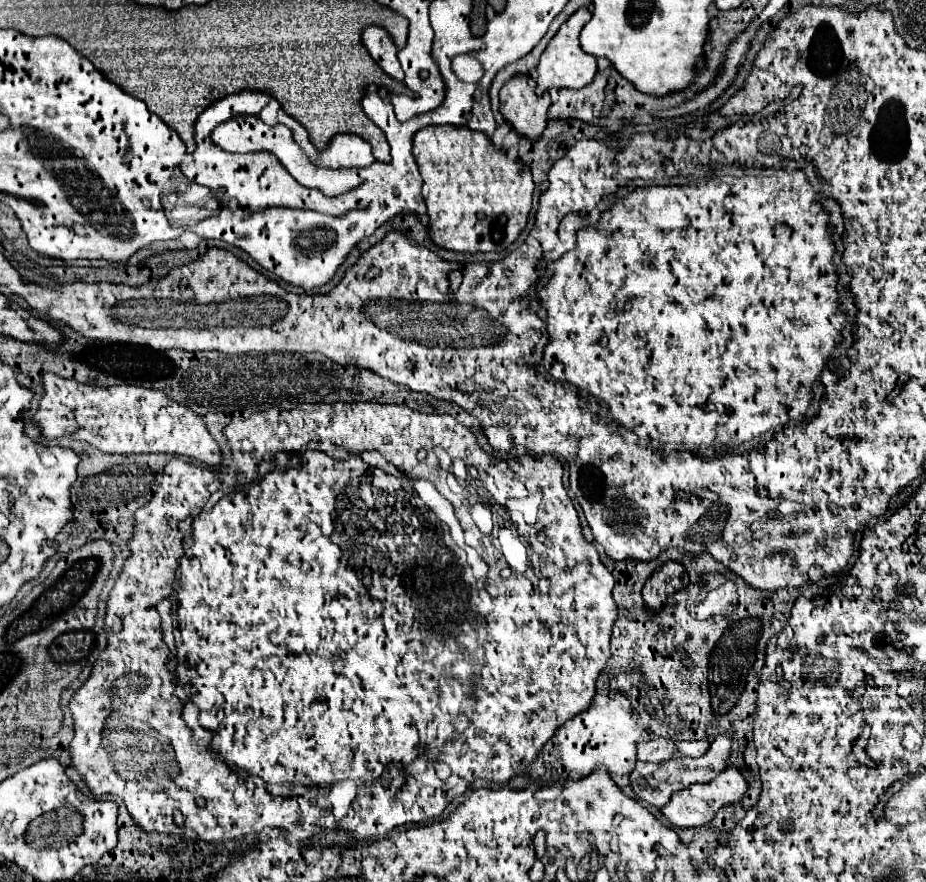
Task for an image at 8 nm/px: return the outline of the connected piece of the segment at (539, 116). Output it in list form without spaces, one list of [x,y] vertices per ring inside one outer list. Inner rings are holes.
[[[514,77],[500,91],[500,113],[512,129],[526,139],[540,139],[548,125],[550,95],[536,95],[536,83],[530,77]]]

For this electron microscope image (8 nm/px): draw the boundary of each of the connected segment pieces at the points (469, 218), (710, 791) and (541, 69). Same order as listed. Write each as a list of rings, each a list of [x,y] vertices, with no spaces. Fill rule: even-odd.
[[[452,125],[420,129],[414,135],[412,151],[420,167],[420,175],[424,179],[422,195],[428,207],[426,227],[432,243],[448,251],[476,255],[476,253],[502,253],[518,239],[518,235],[528,223],[534,193],[530,169],[522,161],[512,161],[506,155],[506,151],[496,149],[492,141],[484,137],[484,133]]]
[[[728,763],[728,769],[724,769],[712,783],[708,783],[708,785],[690,785],[688,789],[682,789],[680,793],[674,793],[670,803],[662,809],[662,813],[676,827],[700,827],[700,825],[706,825],[708,821],[712,821],[716,811],[722,809],[724,805],[740,803],[746,789],[748,789],[748,783],[742,777],[742,773],[738,771],[738,767],[734,763]]]
[[[578,9],[560,27],[560,31],[552,37],[550,45],[546,47],[546,51],[542,53],[540,63],[538,63],[538,79],[536,79],[538,93],[544,93],[552,87],[556,87],[556,89],[582,89],[584,85],[590,85],[590,81],[596,75],[596,59],[592,55],[584,53],[580,47],[580,41],[578,41],[580,31],[590,21],[590,17],[592,17],[592,13],[588,9]]]

